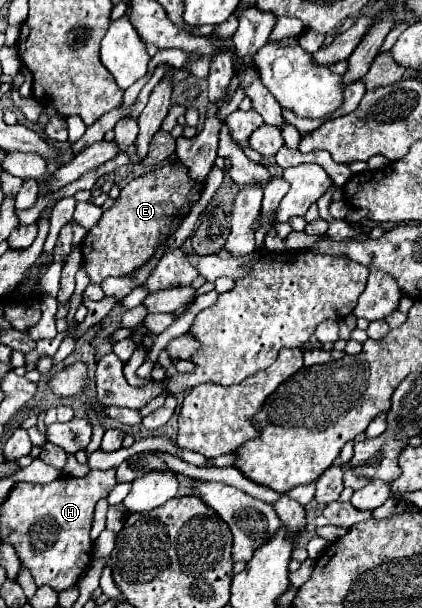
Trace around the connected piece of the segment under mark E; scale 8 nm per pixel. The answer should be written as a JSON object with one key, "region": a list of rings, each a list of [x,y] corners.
{"region":[[[180,162],[164,164],[158,170],[130,180],[120,190],[114,206],[102,214],[102,218],[80,244],[90,282],[100,284],[108,276],[128,276],[144,262],[148,262],[158,244],[166,238],[174,216],[190,212],[192,204],[198,202],[202,190],[204,184],[196,184],[194,180],[190,180],[186,168]]]}

